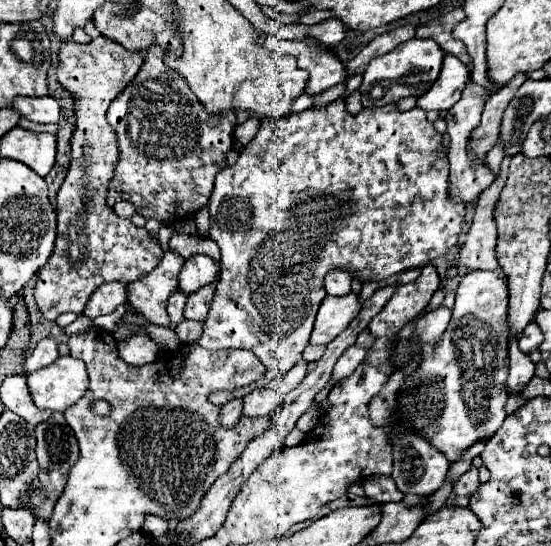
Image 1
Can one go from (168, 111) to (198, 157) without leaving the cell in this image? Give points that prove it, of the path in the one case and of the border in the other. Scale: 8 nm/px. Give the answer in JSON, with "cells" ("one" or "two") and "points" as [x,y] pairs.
{"cells":"one","points":[[183,132]]}

